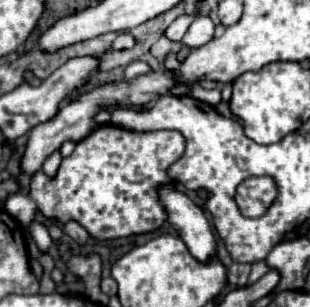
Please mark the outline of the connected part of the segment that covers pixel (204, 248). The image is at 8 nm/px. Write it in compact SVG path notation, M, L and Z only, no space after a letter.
M161 188L159 200L165 206L169 222L183 238L191 256L197 258L199 262L207 262L207 258L215 258L217 240L203 210L175 188Z

